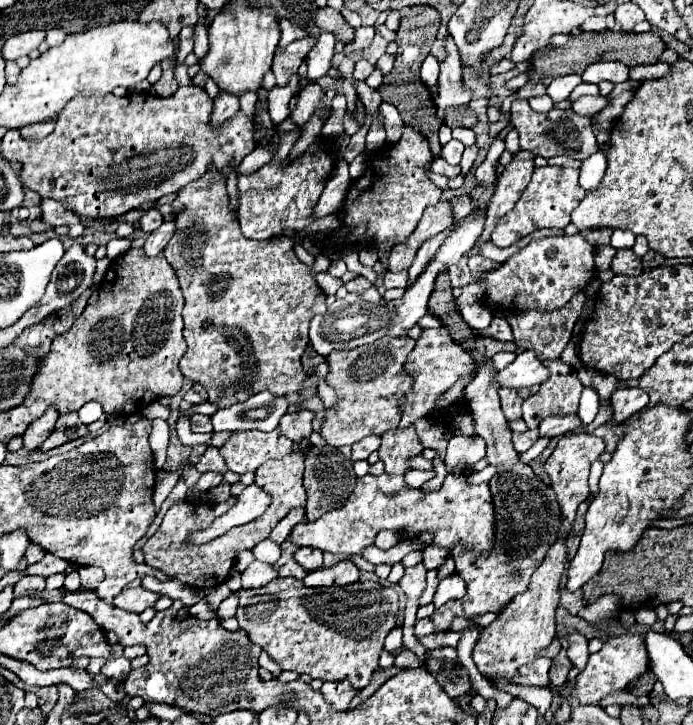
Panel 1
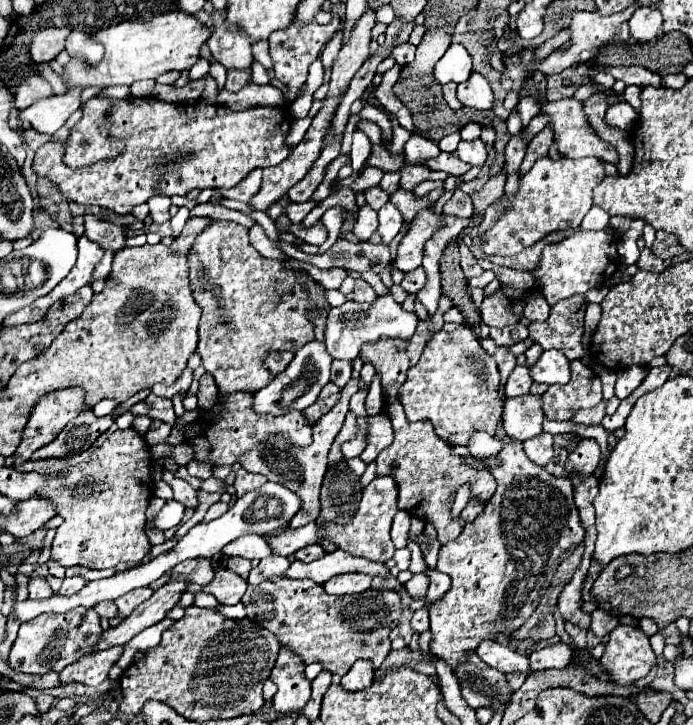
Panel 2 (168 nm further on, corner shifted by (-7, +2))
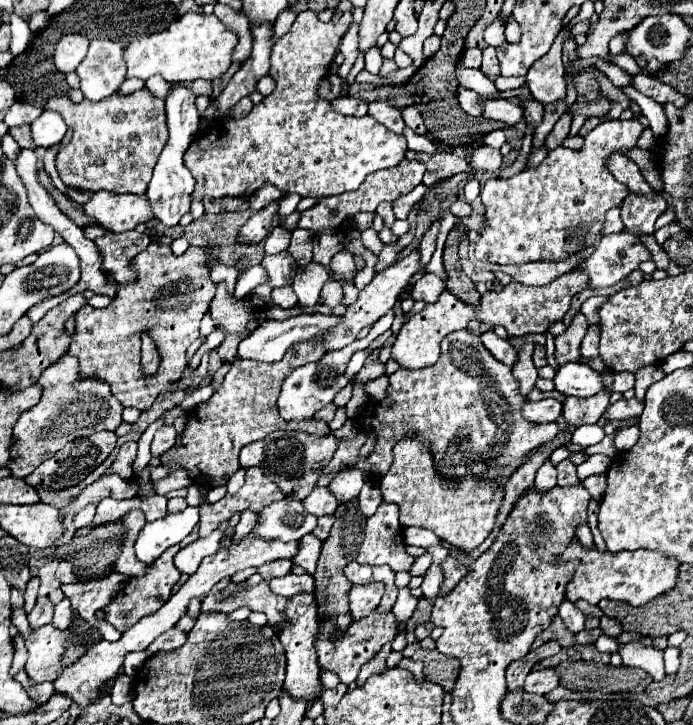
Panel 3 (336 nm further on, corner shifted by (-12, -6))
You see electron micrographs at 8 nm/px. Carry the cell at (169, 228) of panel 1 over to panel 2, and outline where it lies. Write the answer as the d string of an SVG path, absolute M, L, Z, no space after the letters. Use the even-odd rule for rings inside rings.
M181 207L179 208L179 212L169 220L171 222L171 230L173 230L173 238L179 238L179 234L183 230L187 218L189 218L189 210L186 207Z

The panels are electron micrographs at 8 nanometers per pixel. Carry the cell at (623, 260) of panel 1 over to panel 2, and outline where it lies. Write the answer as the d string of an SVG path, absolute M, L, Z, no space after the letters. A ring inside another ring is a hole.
M641 238L637 240L637 246L639 246L639 250L641 250L641 256L639 256L639 260L637 260L637 268L639 268L639 270L647 270L647 272L663 272L663 270L665 270L663 260L657 258L657 256L645 246L645 242L643 242Z

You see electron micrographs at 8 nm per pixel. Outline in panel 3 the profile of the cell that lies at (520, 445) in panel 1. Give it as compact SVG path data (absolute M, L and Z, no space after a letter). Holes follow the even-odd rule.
M546 460L536 474L536 490L538 492L548 492L554 486L556 486L556 466L550 460Z

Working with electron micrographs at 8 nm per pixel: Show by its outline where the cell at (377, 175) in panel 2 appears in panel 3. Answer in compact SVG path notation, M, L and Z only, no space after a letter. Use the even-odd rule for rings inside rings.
M402 160L402 162L404 164L398 164L398 166L388 168L388 170L378 170L376 174L370 174L362 182L362 186L358 190L352 190L348 194L340 194L336 198L322 198L312 208L308 208L306 212L300 214L298 228L306 228L306 230L314 230L314 232L324 232L328 228L332 228L332 230L348 230L350 218L354 218L358 212L374 212L380 202L396 200L396 198L408 194L418 184L422 184L424 164L416 162L416 160Z

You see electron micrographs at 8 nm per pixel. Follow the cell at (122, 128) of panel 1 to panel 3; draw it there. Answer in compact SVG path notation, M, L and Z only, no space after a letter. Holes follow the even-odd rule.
M304 10L298 14L292 28L274 44L272 66L268 76L276 82L276 88L266 96L252 112L240 120L226 118L224 130L212 128L210 132L198 134L196 140L184 154L184 164L196 178L194 196L236 196L248 198L262 184L272 184L280 192L296 192L302 198L324 198L342 192L356 190L364 178L376 170L396 166L406 152L406 138L402 134L390 132L384 124L372 116L354 118L332 110L332 104L320 98L320 80L328 76L334 54L338 52L340 40L352 24L352 12L346 10L336 18L336 22L322 22L314 10Z

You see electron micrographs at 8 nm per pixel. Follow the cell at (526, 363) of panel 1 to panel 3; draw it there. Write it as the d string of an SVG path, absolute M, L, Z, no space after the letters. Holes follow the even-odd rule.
M572 362L572 364L564 364L554 378L556 390L562 392L564 396L592 396L598 394L606 384L602 380L602 376L598 372L594 372L588 364L580 364L580 362Z

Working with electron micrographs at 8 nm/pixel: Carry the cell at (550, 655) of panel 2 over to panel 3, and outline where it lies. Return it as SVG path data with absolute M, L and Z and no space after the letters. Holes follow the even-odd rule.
M546 668L546 670L538 670L538 672L530 672L526 676L526 684L524 684L524 692L532 692L532 694L548 694L552 688L558 686L558 676L554 668Z

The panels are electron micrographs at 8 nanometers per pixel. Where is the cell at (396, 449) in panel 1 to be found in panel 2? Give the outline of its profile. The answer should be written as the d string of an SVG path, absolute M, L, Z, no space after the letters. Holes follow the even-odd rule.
M393 402L387 410L391 422L393 422L393 432L395 440L389 448L385 448L377 456L377 476L393 476L397 486L399 486L399 508L407 510L413 516L427 518L435 524L439 542L447 544L453 542L465 524L457 520L451 520L451 490L457 490L461 484L469 482L471 484L471 496L479 500L489 500L497 488L495 478L487 470L473 470L461 462L461 456L453 456L449 452L449 444L443 442L429 420L421 422L407 422L403 406L399 402Z

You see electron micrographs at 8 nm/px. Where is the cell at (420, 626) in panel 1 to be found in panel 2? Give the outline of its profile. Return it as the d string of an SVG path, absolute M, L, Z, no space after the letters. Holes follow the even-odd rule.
M425 606L413 614L413 618L411 618L411 628L413 628L417 634L429 630L429 610L427 610Z

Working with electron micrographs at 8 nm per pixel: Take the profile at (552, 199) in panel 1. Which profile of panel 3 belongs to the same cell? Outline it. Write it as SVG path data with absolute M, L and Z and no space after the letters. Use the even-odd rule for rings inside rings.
M636 118L604 120L592 132L588 132L580 150L568 150L564 146L558 146L536 168L524 168L520 174L508 180L490 178L480 192L480 198L486 206L486 228L476 242L476 258L494 264L526 264L538 260L558 262L566 260L574 252L592 246L598 238L602 238L606 212L610 208L618 208L628 196L628 188L610 174L606 160L616 152L626 154L636 148L642 130L644 126Z

